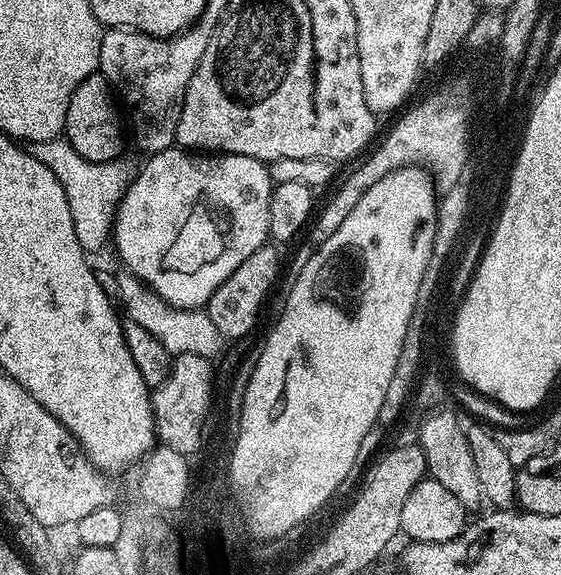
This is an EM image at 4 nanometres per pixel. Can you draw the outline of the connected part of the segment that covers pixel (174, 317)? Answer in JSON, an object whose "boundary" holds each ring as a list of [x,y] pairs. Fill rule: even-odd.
{"boundary":[[[129,272],[116,274],[118,284],[118,302],[126,315],[127,321],[139,324],[151,332],[160,343],[166,344],[166,348],[172,355],[189,354],[190,356],[202,356],[209,360],[216,360],[216,357],[223,352],[226,346],[226,339],[218,328],[214,328],[214,320],[203,309],[198,310],[176,310],[158,292],[154,292],[140,278]]]}

